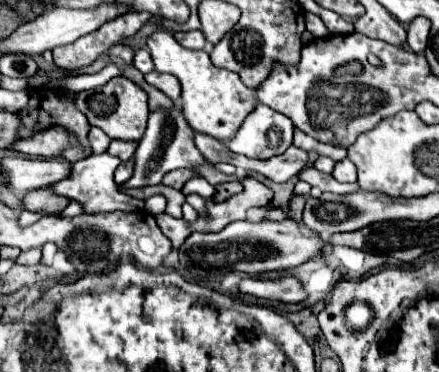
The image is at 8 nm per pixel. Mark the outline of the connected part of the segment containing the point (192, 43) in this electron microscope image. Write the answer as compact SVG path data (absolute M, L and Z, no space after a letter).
M188 31L188 33L174 33L176 41L188 49L204 49L204 35L202 31Z

